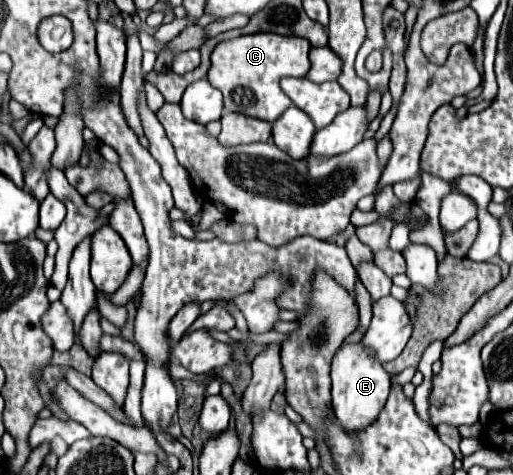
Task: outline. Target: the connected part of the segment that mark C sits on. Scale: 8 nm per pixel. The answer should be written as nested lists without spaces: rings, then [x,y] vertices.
[[[255,33],[229,39],[219,43],[211,53],[207,79],[223,93],[225,109],[273,123],[293,105],[293,101],[289,101],[289,97],[281,91],[279,81],[283,77],[305,77],[309,71],[309,49],[309,41],[295,35],[285,37],[277,33]]]

